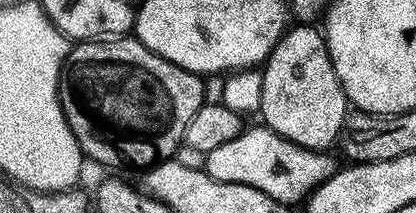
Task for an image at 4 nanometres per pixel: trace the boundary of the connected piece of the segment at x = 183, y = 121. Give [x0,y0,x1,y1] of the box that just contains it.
[60,37,206,169]

